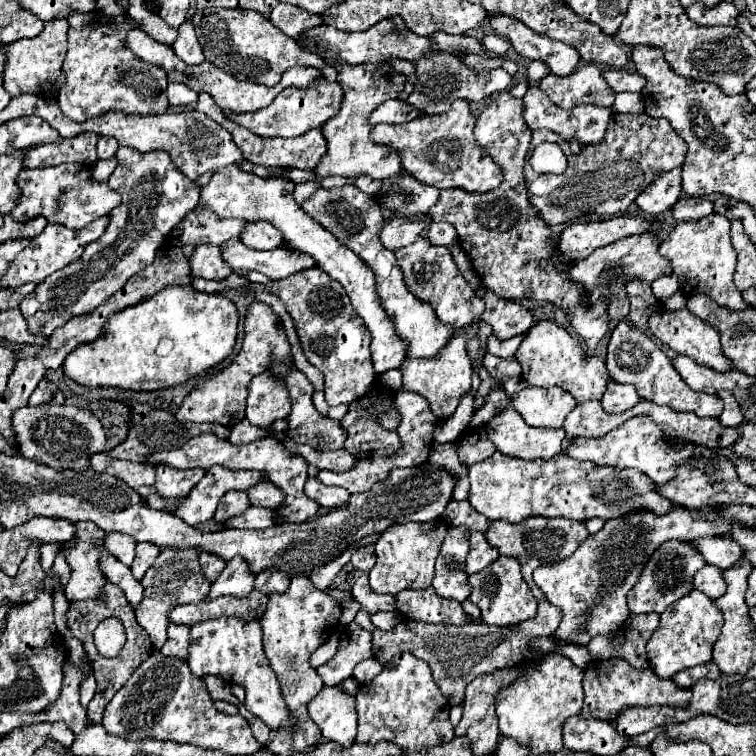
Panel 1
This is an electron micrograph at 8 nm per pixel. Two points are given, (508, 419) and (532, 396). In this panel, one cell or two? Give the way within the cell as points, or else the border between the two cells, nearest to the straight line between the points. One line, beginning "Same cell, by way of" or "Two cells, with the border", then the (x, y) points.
Two cells, with the border (510, 408), (517, 411), (531, 427), (563, 428)

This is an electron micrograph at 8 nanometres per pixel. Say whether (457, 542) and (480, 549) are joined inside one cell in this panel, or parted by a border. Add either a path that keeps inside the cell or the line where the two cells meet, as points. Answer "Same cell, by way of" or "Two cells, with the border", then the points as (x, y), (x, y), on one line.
Two cells, with the border (468, 530), (469, 552), (465, 561), (464, 568), (464, 572), (467, 573), (468, 576)

